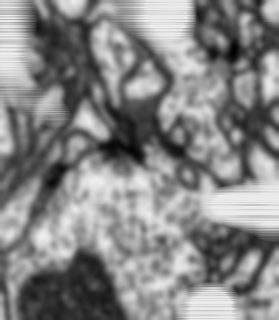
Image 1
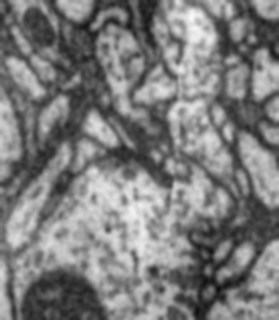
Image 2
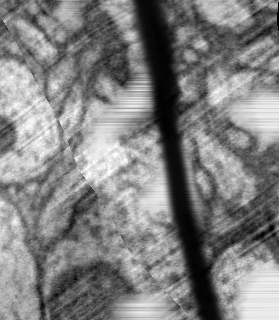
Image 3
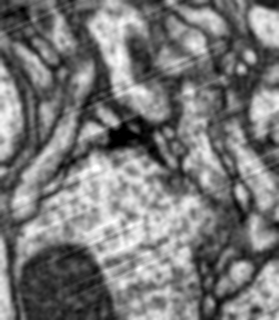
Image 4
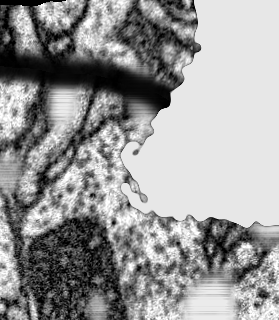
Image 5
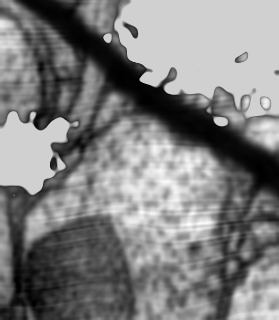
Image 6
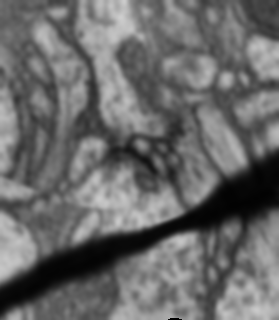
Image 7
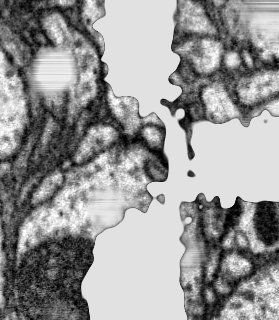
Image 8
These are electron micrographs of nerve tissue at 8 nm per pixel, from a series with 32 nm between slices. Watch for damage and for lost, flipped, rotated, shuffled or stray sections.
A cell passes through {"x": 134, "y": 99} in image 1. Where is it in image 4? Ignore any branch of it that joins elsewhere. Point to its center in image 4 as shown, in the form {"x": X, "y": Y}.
{"x": 171, "y": 64}

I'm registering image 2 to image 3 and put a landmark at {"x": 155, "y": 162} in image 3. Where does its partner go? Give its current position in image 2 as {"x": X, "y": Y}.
{"x": 141, "y": 203}

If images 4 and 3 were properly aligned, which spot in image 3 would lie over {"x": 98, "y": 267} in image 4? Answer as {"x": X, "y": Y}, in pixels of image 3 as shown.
{"x": 132, "y": 283}

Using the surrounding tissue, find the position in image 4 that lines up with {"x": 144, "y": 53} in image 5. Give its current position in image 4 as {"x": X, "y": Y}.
{"x": 156, "y": 24}

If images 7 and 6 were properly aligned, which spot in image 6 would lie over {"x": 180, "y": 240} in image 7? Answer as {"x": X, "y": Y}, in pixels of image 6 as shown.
{"x": 192, "y": 230}

